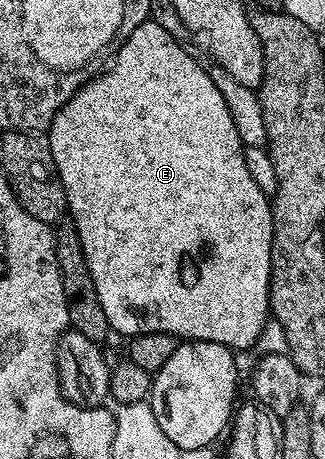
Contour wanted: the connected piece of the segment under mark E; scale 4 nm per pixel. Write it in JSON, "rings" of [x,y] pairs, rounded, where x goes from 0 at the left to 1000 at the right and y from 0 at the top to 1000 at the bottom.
{"rings":[[[462,41],[440,46],[434,59],[385,85],[338,135],[342,159],[308,157],[185,233],[157,279],[142,283],[138,305],[200,407],[206,460],[237,495],[262,573],[286,599],[286,625],[298,625],[298,651],[311,651],[311,671],[345,719],[357,728],[382,725],[391,739],[449,725],[517,725],[563,743],[680,747],[714,765],[769,763],[825,704],[834,680],[834,549],[846,510],[837,431],[822,429],[769,388],[748,336],[754,318],[729,294],[729,277],[717,277],[717,251],[705,251],[705,233],[692,233],[692,216],[680,216],[668,181],[655,181],[634,148],[622,139],[612,144],[563,107],[572,105],[532,85],[508,59]]]}

